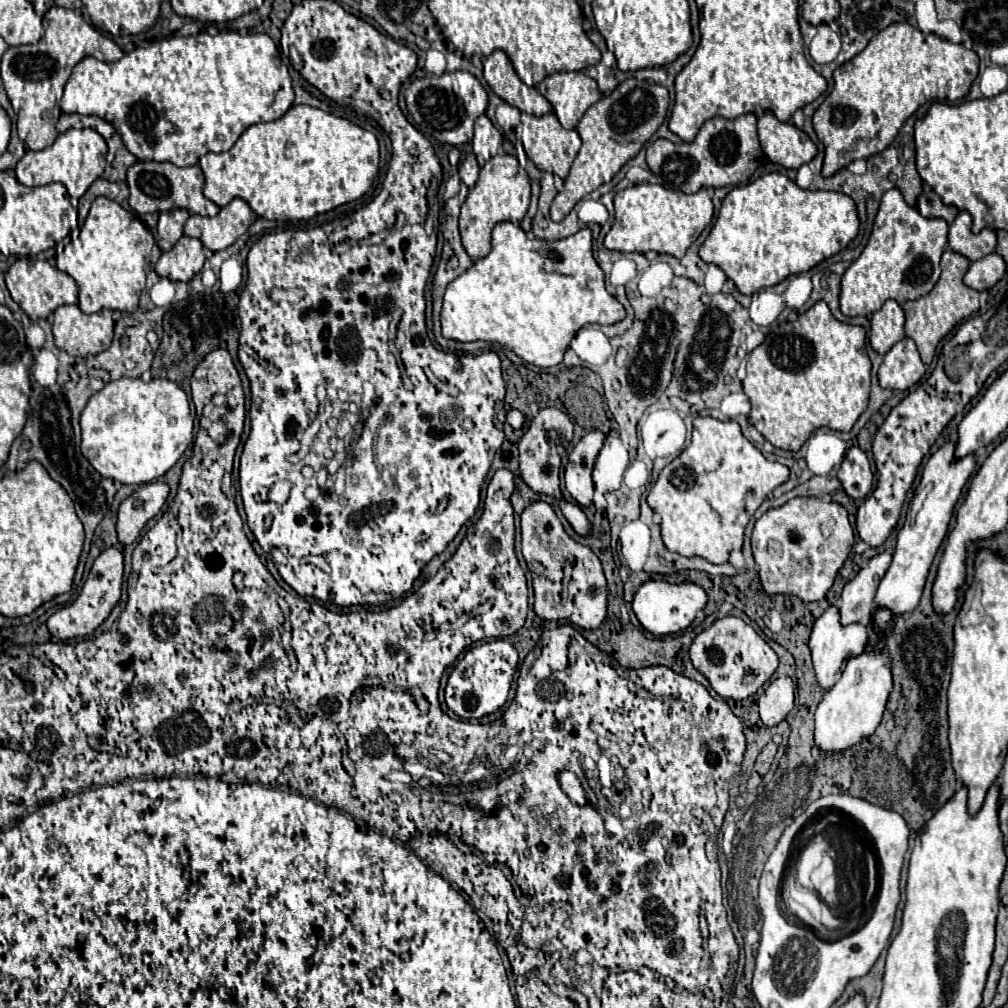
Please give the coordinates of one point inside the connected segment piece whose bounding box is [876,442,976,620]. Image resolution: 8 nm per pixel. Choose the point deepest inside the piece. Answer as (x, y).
(900, 590)

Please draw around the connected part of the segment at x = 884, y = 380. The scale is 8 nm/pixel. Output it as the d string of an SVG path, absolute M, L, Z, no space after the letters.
M904 338L892 346L892 350L884 356L884 362L878 370L878 380L882 388L888 390L908 390L918 384L918 380L926 374L926 366L922 364L918 350L910 338Z

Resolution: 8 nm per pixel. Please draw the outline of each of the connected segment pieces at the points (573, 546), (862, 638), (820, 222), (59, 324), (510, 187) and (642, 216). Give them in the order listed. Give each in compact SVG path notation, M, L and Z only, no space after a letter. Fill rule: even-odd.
M534 502L520 514L520 530L522 556L526 560L526 566L528 570L538 570L536 574L532 574L536 614L542 620L570 620L582 628L598 628L606 618L606 578L598 556L566 534L556 512L546 502ZM544 570L556 570L554 574L550 574L550 592L546 590L546 584L542 580L546 578ZM548 596L558 598L554 600Z
M830 604L824 614L814 622L812 626L812 636L810 636L810 650L812 650L812 662L814 662L814 670L816 670L816 678L822 686L830 688L832 684L838 682L838 678L842 676L842 670L846 666L846 660L860 654L866 646L868 640L868 628L860 622L854 622L850 626L842 626L840 622L840 614L838 608L834 604Z
M764 174L726 194L716 224L700 246L700 258L706 264L722 268L742 294L752 296L838 254L854 240L858 226L860 222L850 196L842 192L802 190L782 174Z
M76 304L60 306L52 322L54 342L70 356L100 354L110 348L114 338L114 320L110 310L84 314Z
M494 156L490 158L484 168L480 170L480 178L476 186L470 190L468 198L462 204L460 214L460 234L462 244L472 260L480 260L490 252L490 232L492 226L498 222L514 222L520 224L530 204L530 182L528 174L522 168L514 156Z
M636 184L614 196L614 224L604 238L608 250L618 252L658 252L682 258L688 246L700 236L714 214L710 192L702 188L696 194L666 190L660 184Z

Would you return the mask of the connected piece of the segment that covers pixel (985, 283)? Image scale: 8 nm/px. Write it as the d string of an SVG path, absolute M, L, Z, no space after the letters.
M988 254L976 262L970 264L966 276L964 276L964 284L982 292L992 288L1006 272L1006 264L1002 260L1002 256L998 254Z

